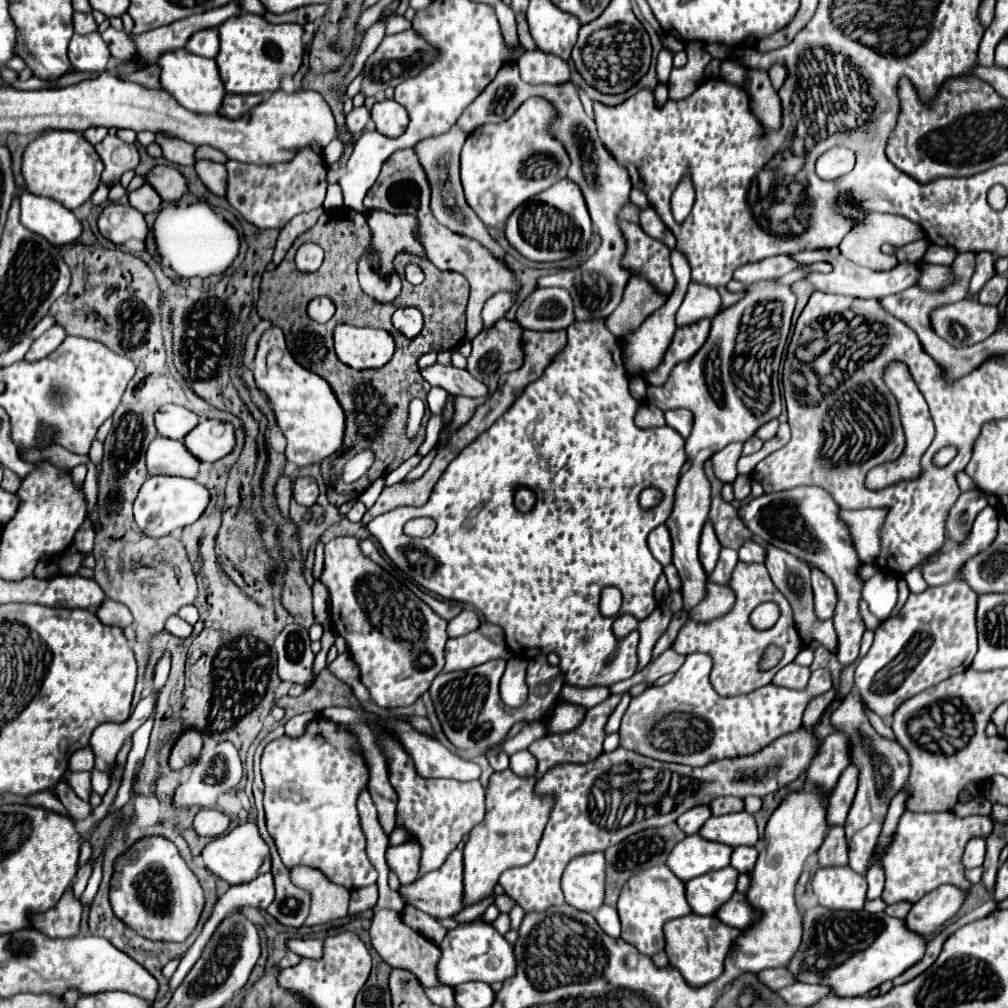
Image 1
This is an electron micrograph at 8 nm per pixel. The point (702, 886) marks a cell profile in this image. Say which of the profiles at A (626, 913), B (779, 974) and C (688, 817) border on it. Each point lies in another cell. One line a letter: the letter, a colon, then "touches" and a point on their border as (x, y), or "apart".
A: touches (686, 899)
B: apart
C: apart

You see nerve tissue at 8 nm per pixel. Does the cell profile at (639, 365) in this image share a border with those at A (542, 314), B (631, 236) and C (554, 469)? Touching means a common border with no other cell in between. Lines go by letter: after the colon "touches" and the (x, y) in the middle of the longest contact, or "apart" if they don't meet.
A: apart
B: touches (673, 273)
C: touches (622, 358)

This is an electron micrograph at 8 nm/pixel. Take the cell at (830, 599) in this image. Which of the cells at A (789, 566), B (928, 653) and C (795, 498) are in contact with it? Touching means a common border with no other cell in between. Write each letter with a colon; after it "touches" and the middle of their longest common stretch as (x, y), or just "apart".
A: touches (813, 600)
B: apart
C: touches (833, 585)

